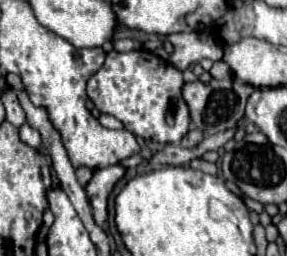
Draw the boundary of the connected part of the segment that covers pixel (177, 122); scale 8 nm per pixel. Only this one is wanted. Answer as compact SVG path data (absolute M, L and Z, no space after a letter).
M111 51L107 53L105 65L91 75L87 95L101 113L117 117L127 131L165 145L179 143L189 131L189 109L181 97L183 83L183 73L151 51Z

